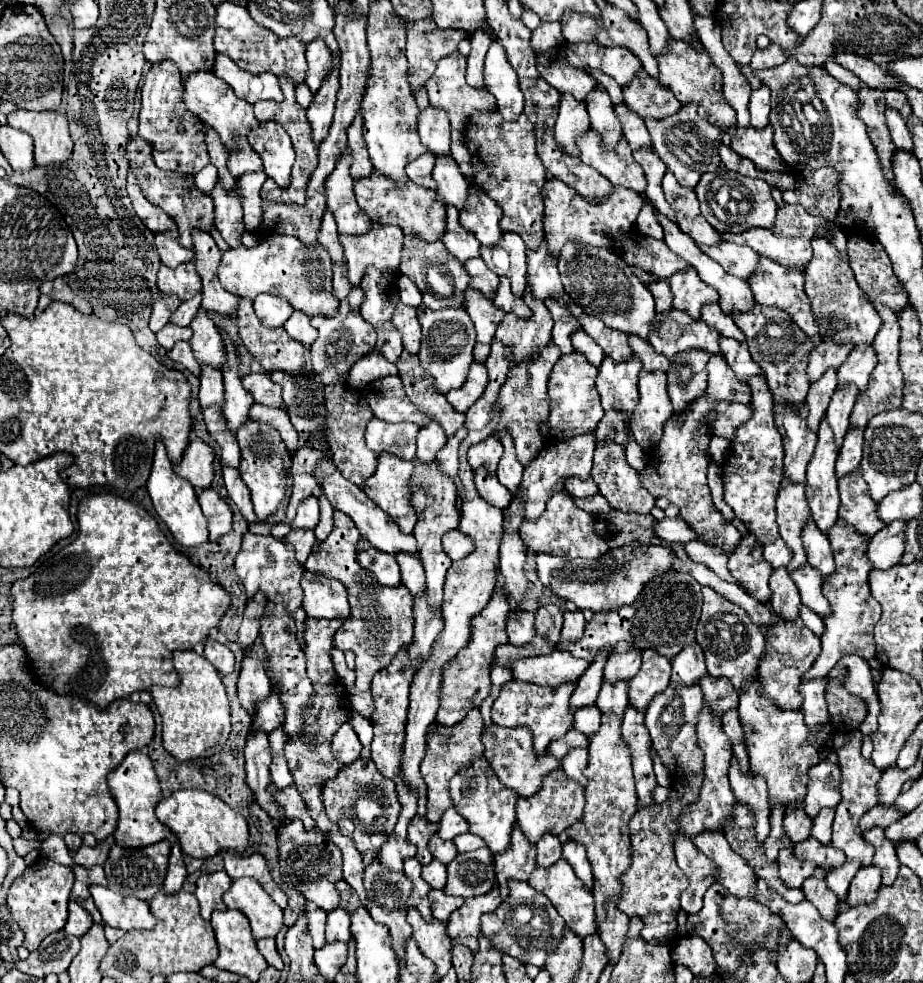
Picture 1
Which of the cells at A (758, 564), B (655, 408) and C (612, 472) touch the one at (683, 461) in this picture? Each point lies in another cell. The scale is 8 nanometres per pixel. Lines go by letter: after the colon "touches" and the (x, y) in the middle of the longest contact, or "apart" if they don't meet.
A: touches (735, 546)
B: touches (662, 432)
C: touches (645, 486)

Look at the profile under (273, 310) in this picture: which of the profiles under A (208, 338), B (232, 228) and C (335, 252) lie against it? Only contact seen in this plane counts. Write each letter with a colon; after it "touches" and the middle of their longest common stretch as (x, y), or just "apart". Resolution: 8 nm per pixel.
A: apart
B: apart
C: apart

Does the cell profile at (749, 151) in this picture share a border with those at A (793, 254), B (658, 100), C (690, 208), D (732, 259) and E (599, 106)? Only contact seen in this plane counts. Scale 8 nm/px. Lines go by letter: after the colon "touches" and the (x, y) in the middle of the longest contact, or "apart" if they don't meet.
A: apart
B: apart
C: apart
D: apart
E: apart

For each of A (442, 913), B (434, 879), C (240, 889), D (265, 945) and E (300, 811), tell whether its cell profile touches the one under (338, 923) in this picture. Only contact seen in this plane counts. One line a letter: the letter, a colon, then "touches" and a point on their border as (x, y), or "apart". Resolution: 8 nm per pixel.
A: apart
B: apart
C: apart
D: apart
E: apart

